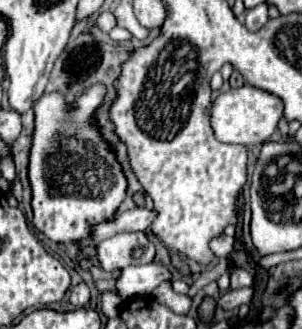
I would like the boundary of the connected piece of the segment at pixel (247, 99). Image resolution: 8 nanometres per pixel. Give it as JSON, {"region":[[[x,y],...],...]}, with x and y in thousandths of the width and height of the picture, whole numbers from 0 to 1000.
{"region":[[[801,261],[755,280],[735,280],[695,328],[695,383],[709,413],[742,438],[801,438],[801,444],[854,444],[894,426],[907,407],[921,365],[934,359],[934,310],[907,286],[874,274]]]}

